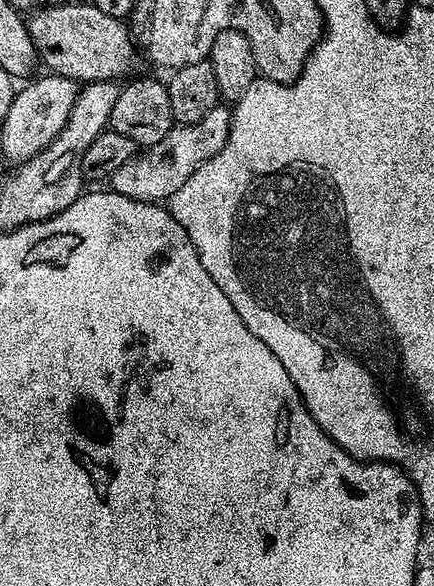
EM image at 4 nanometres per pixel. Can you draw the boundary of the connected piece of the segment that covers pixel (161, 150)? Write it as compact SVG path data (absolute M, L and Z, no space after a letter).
M225 104L213 106L211 112L207 112L207 116L199 120L199 124L173 125L167 136L159 140L159 144L144 147L131 160L127 160L123 168L115 168L115 172L107 179L108 189L140 202L164 203L175 192L179 192L179 188L183 188L183 184L187 184L191 176L195 176L204 162L211 160L222 150L227 144L232 126L233 116L230 107Z

